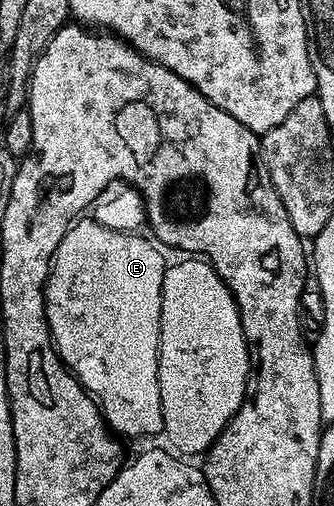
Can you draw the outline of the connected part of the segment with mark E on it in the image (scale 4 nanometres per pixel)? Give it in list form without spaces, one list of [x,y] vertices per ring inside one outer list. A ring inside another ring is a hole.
[[[80,217],[72,223],[61,245],[57,245],[55,255],[51,259],[51,271],[47,275],[47,285],[43,289],[43,302],[47,304],[47,324],[51,330],[51,340],[55,343],[55,351],[59,359],[66,365],[83,390],[99,404],[107,426],[116,436],[128,435],[131,439],[139,439],[142,435],[159,435],[163,430],[163,414],[161,413],[161,389],[159,388],[159,322],[161,321],[161,293],[163,292],[163,274],[167,263],[163,261],[160,248],[142,239],[142,234],[117,231],[101,225],[94,217]]]

